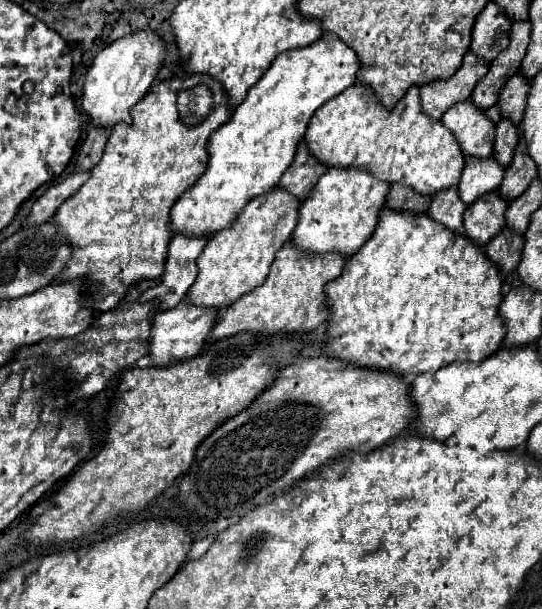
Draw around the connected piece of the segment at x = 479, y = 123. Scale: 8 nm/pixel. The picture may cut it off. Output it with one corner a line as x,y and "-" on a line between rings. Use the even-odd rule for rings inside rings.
471,101
453,105
449,111
445,111
441,123
455,135
465,157
477,159
491,157
495,125

